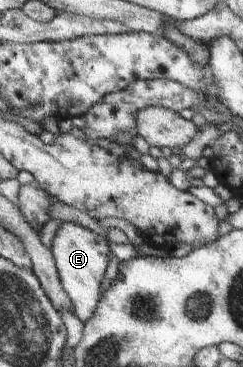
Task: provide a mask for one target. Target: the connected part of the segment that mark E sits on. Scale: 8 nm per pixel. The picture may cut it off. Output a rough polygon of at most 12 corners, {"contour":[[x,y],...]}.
{"contour":[[63,222],[49,249],[82,323],[103,299],[107,239]]}

